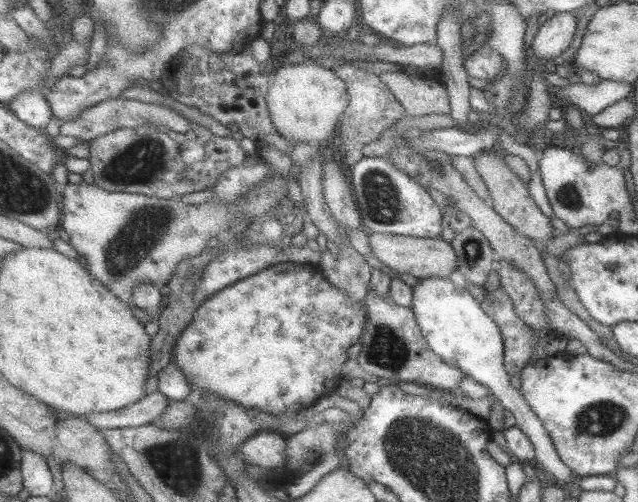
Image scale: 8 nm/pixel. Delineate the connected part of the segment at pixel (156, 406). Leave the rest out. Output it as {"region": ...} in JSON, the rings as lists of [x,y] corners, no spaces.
{"region":[[[156,389],[126,409],[116,409],[108,413],[86,413],[85,419],[98,429],[142,427],[154,424],[168,411],[170,400],[167,395]]]}

